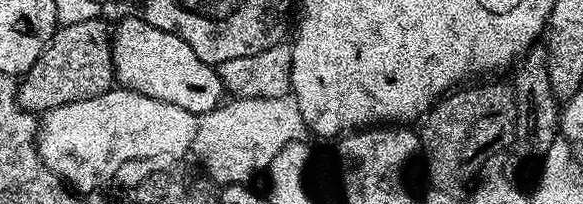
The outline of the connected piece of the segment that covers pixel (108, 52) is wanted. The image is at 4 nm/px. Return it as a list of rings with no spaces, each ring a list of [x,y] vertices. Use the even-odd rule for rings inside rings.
[[[99,17],[85,20],[80,24],[61,25],[56,34],[48,42],[48,47],[34,60],[34,64],[22,76],[19,91],[22,105],[29,114],[43,116],[50,108],[58,108],[62,104],[74,104],[78,100],[90,100],[90,96],[105,94],[114,86],[114,71],[112,52],[114,45],[113,35],[108,32],[108,26]]]

